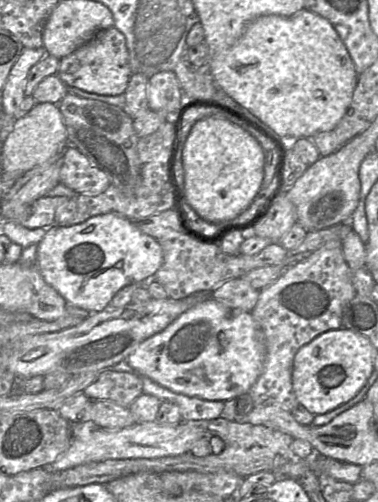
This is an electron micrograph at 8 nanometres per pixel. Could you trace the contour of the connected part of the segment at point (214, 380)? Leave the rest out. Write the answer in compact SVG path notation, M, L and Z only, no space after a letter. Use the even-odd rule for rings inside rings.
M211 292L211 297L206 297L204 299L202 299L201 301L199 301L198 303L196 303L194 306L192 306L190 309L188 309L187 311L185 311L183 314L181 314L176 320L174 320L168 327L166 327L163 331L151 336L150 338L146 339L145 341L143 341L136 349L135 351L130 354L127 359L126 359L126 363L131 366L138 375L143 376L143 377L148 377L151 380L153 380L154 382L156 382L157 384L159 384L160 386L163 386L164 388L167 388L175 393L179 393L179 394L183 394L189 397L196 397L196 398L200 398L203 400L210 400L210 401L227 401L229 399L232 399L236 396L239 396L243 393L246 393L249 391L249 389L251 388L251 386L256 382L256 380L258 379L259 375L261 374L262 368L263 368L263 362L264 362L264 344L263 344L263 340L262 340L262 333L260 330L259 325L257 324L257 322L254 320L251 312L246 312L240 309L236 309L236 308L232 308L229 306L226 306L220 302L218 302L217 300L215 300L212 297L212 292Z

